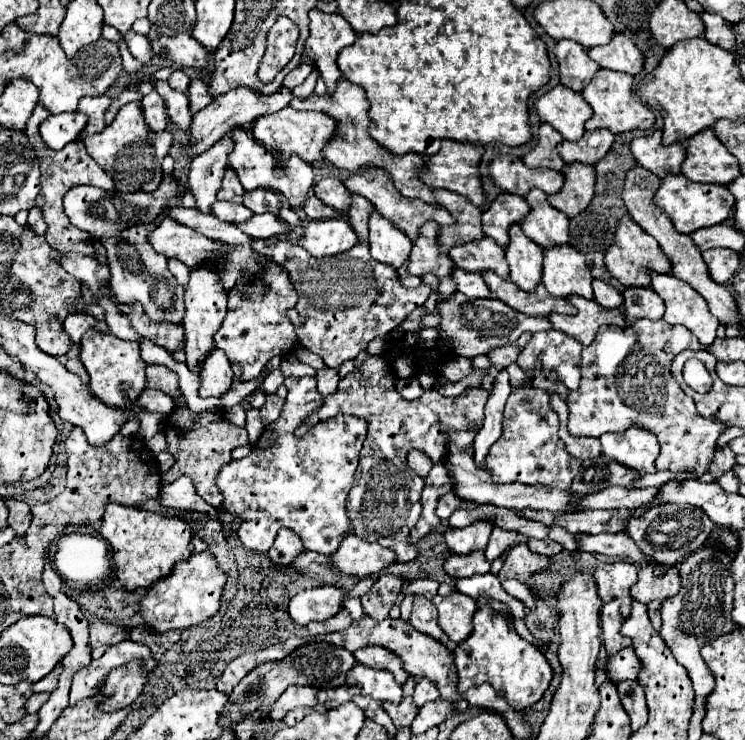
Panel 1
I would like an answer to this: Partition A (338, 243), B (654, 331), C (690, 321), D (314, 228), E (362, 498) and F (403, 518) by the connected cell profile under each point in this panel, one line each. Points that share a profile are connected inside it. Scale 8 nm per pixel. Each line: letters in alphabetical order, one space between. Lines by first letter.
A D
B
C
E F

